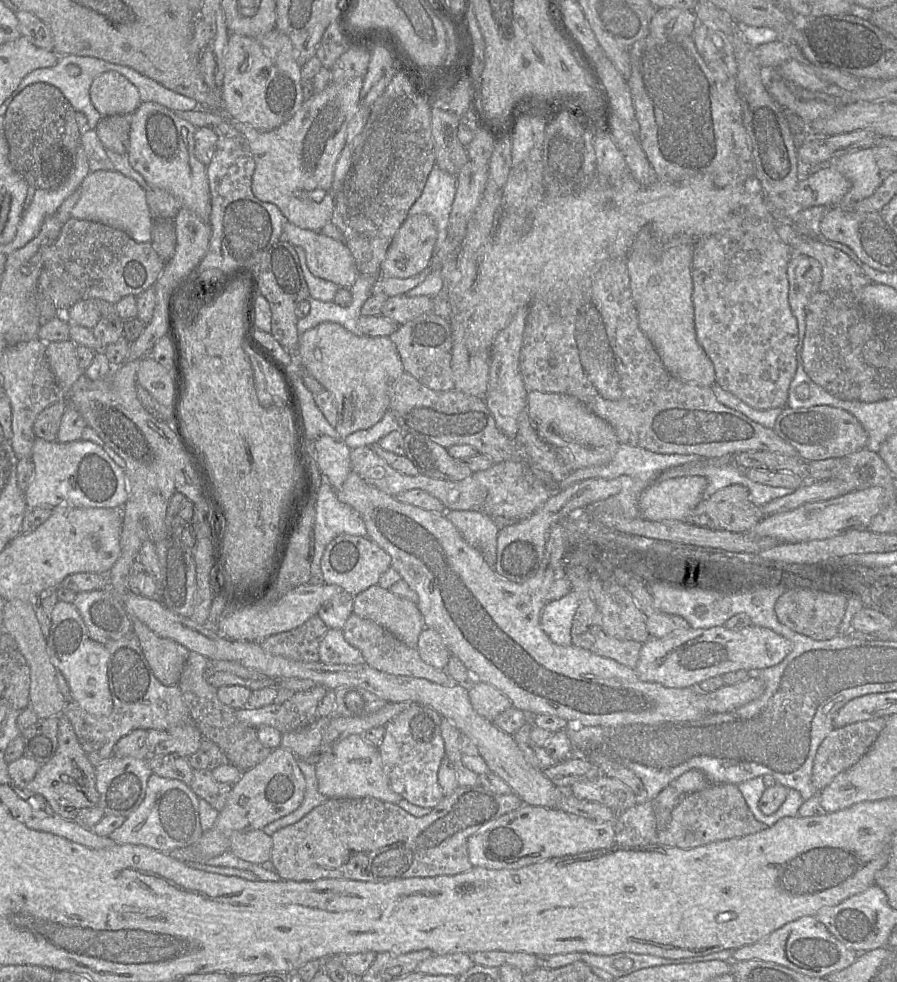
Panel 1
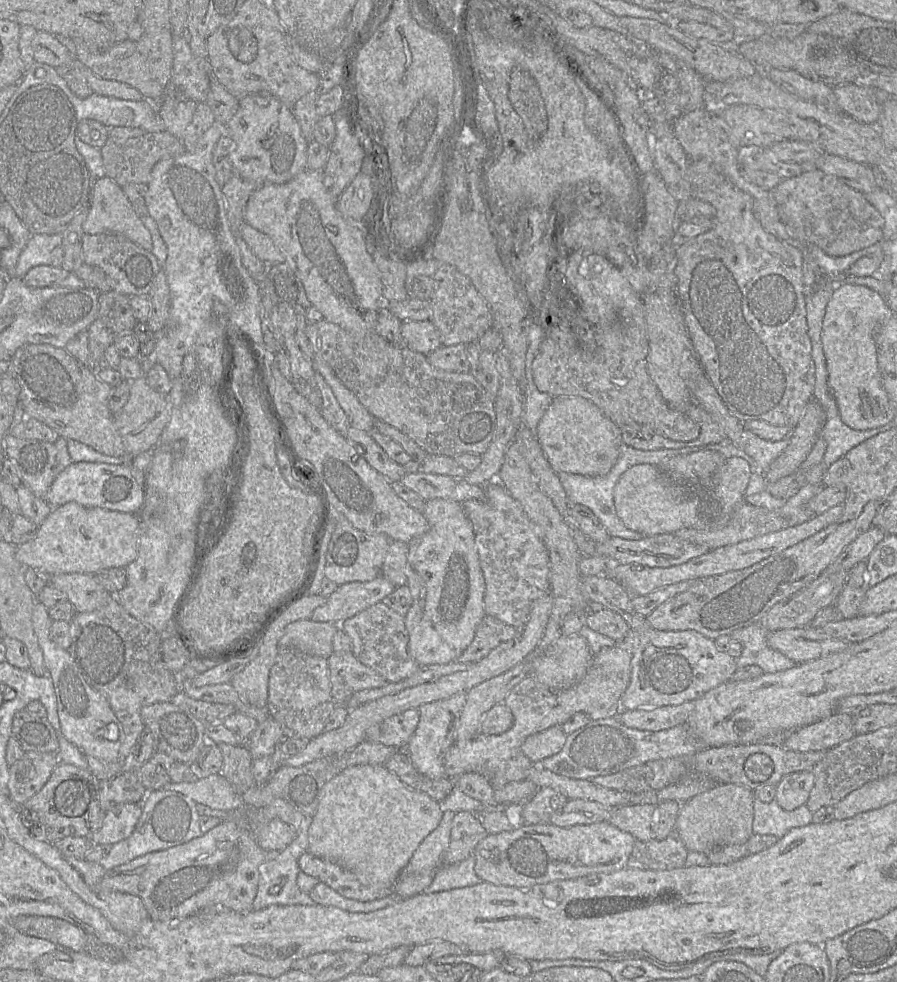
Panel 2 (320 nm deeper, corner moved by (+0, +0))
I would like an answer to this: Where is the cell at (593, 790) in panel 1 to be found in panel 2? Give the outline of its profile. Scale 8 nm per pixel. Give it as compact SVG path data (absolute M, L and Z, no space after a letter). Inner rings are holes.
M639 804L616 807L607 822L631 834L636 840L649 841L653 838L652 821L655 805Z

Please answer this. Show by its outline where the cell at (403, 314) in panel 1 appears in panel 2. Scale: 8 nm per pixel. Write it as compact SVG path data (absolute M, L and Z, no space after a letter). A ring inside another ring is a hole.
M447 263L440 264L432 278L435 291L429 300L432 309L429 320L440 333L442 346L475 342L493 327L493 316L486 301L471 280L456 267Z

